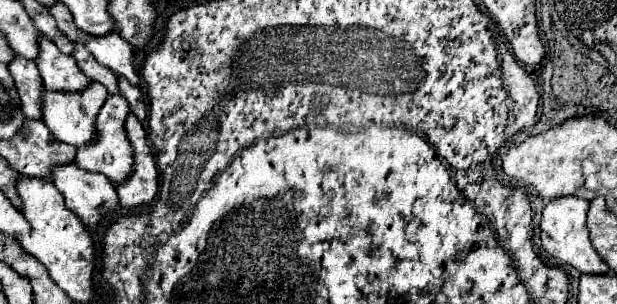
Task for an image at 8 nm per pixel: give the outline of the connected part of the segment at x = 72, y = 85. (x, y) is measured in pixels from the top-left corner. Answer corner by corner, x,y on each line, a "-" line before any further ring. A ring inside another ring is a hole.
38,36
38,58
34,62
48,90
76,92
84,90
84,86
88,86
90,82
76,66
76,60
62,54
56,44
50,42
46,36

